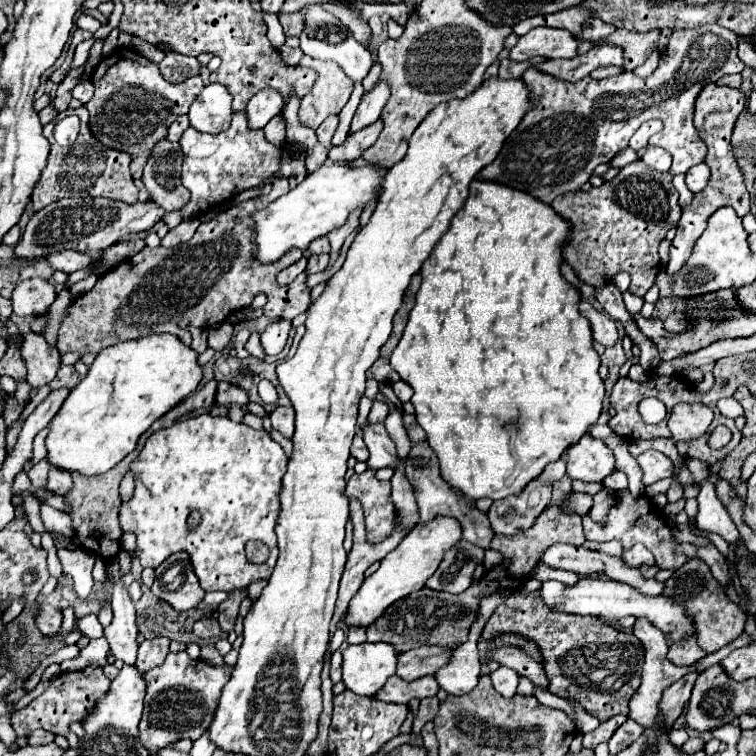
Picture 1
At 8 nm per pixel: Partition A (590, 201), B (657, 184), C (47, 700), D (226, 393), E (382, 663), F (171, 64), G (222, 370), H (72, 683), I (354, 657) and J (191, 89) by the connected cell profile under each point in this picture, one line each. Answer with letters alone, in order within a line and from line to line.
A B
C H
D
E I
F
G
J

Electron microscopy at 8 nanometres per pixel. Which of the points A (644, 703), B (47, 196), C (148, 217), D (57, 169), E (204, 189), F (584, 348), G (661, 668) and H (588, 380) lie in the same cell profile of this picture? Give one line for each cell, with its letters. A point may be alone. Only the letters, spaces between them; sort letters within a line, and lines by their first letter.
A G
B D
C
E
F H

